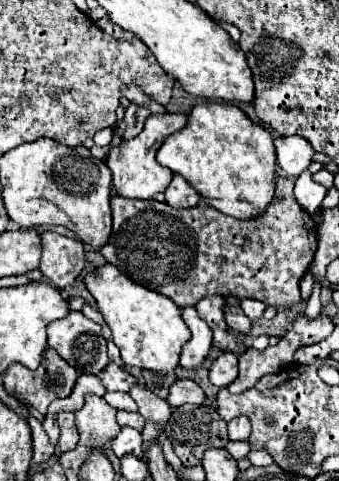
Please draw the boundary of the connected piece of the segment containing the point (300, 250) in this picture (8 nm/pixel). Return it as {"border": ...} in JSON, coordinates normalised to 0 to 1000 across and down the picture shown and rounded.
{"border":[[[820,366],[808,416],[785,432],[785,441],[749,457],[696,457],[661,449],[643,437],[608,428],[602,420],[572,432],[519,437],[501,432],[490,420],[378,416],[360,407],[336,407],[324,416],[330,453],[336,453],[330,491],[295,524],[324,549],[336,549],[383,582],[466,611],[496,615],[501,624],[519,628],[525,640],[572,636],[602,615],[619,611],[643,611],[643,615],[684,611],[702,624],[743,620],[791,636],[861,636],[891,624],[879,586],[891,570],[909,561],[932,524],[932,466],[914,453],[914,445],[879,428],[861,395],[867,395],[867,378],[855,370]]]}

